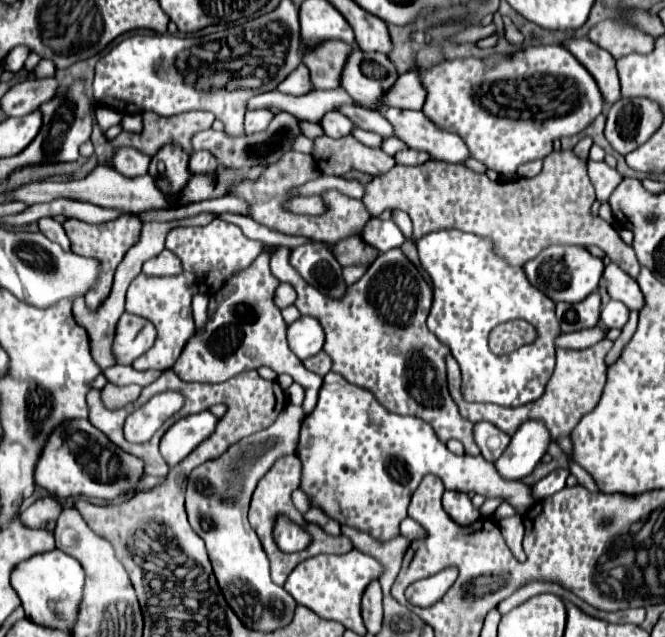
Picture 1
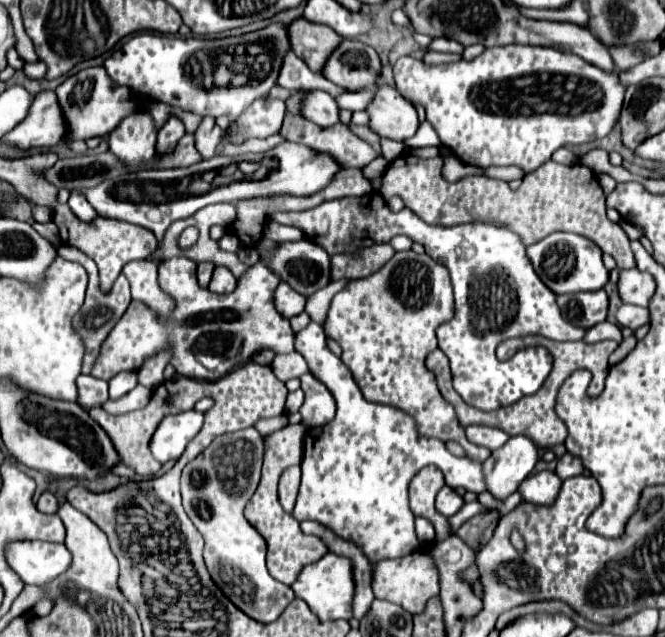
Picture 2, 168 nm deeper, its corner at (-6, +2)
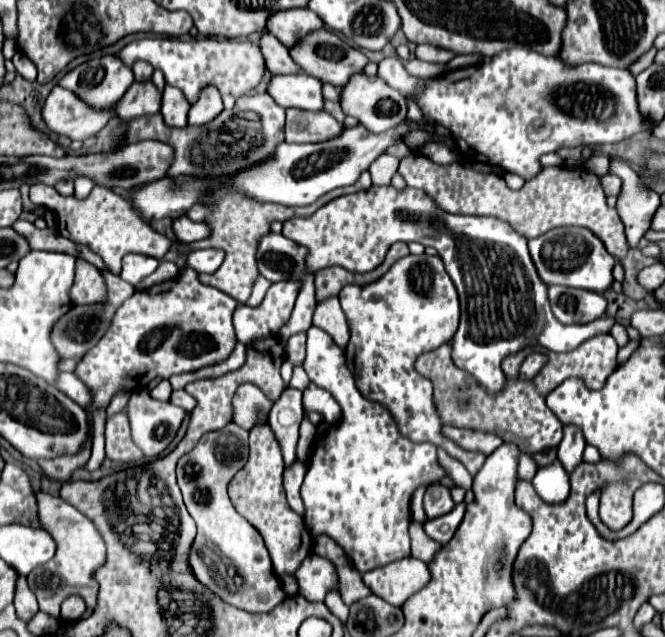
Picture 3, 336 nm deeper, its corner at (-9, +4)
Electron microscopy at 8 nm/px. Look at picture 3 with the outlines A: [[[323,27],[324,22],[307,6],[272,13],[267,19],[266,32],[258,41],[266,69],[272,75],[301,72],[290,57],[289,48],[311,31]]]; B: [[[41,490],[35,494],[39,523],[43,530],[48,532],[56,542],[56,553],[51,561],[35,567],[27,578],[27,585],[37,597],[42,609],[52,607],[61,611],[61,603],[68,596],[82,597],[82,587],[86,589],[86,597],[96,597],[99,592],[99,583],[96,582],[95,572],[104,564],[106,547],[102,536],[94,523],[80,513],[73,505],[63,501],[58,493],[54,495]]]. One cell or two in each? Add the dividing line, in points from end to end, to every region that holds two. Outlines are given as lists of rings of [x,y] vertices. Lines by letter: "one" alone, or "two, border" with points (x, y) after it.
A: two, border (266, 32), (269, 32), (289, 47)
B: one

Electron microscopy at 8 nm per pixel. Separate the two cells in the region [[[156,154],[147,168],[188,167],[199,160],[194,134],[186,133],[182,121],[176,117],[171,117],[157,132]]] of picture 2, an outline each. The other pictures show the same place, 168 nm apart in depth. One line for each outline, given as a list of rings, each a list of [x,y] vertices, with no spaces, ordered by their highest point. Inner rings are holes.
[[[171,117],[165,122],[165,125],[160,128],[156,135],[156,154],[159,157],[173,155],[176,151],[177,144],[180,139],[185,136],[185,127],[176,117]]]
[[[186,133],[183,136],[179,144],[177,144],[176,151],[173,155],[162,156],[156,155],[154,159],[151,160],[147,168],[160,168],[169,169],[174,167],[188,167],[193,165],[199,160],[199,154],[195,146],[195,136],[191,133]]]

